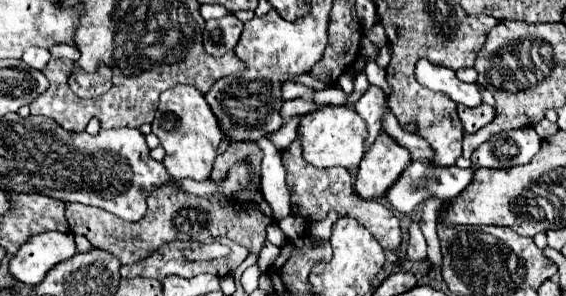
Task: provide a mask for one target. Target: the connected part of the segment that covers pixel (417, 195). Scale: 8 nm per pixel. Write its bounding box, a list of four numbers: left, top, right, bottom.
[386,159,476,213]

